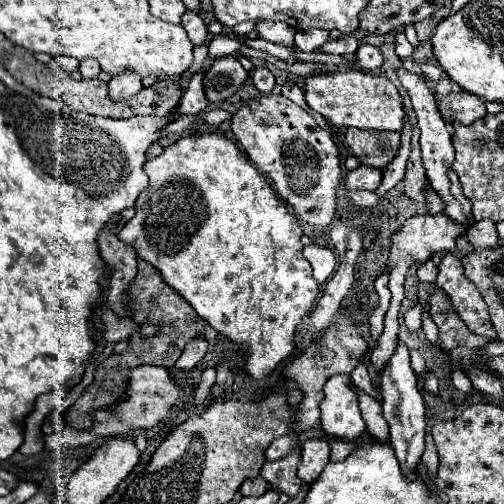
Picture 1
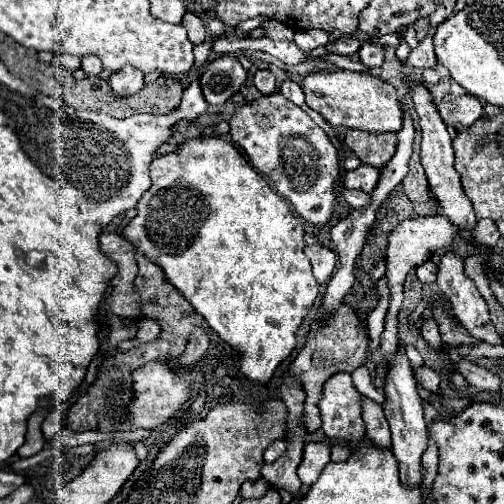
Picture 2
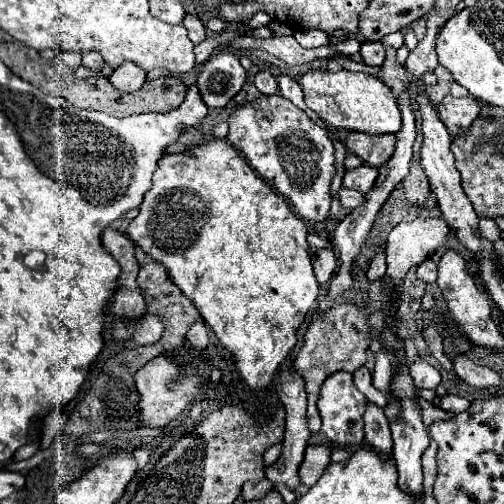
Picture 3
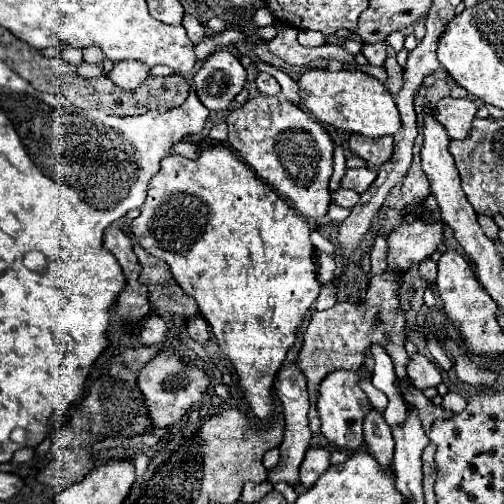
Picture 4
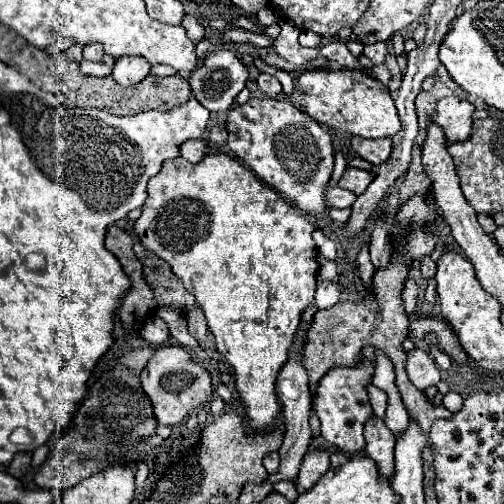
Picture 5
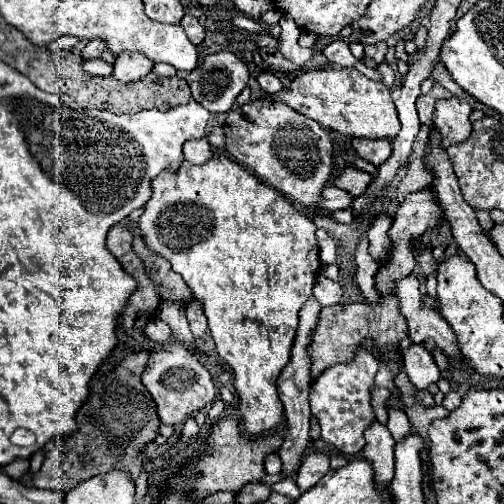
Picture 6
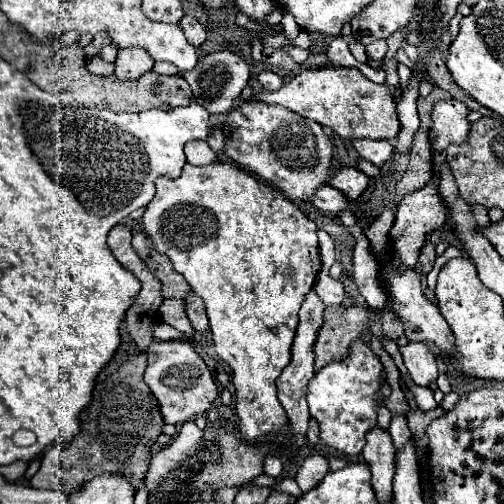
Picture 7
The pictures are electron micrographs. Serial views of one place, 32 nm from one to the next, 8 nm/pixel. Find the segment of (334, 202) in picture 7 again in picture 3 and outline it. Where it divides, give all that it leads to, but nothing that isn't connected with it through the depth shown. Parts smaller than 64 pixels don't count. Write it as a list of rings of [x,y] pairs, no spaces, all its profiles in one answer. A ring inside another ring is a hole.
[[[340,188],[338,192],[338,198],[340,198],[340,204],[348,210],[354,210],[356,206],[362,206],[366,202],[366,196],[358,190],[346,190],[346,188]]]

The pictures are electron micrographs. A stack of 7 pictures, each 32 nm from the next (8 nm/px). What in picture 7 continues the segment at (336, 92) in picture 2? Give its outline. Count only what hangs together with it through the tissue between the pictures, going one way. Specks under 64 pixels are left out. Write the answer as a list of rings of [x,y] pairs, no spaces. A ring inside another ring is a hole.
[[[324,66],[314,70],[302,70],[280,90],[260,90],[258,94],[254,94],[254,98],[268,104],[286,106],[304,118],[332,128],[342,138],[394,140],[400,132],[400,122],[396,116],[396,106],[390,88],[368,80],[358,68]]]

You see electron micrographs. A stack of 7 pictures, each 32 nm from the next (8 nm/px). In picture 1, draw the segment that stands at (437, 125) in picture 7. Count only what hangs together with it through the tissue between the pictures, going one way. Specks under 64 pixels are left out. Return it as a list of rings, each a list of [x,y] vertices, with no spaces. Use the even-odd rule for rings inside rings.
[[[466,90],[446,94],[442,98],[442,106],[438,104],[438,108],[442,108],[440,112],[446,122],[460,122],[466,126],[486,114],[484,100],[474,94],[468,94]]]

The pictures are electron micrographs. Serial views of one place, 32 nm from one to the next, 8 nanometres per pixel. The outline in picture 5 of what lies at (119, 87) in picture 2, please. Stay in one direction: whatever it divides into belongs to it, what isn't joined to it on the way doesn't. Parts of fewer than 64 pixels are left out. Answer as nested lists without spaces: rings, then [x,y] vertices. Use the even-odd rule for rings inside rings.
[[[120,58],[116,60],[114,68],[112,68],[112,78],[124,86],[124,88],[132,88],[138,82],[142,82],[150,72],[150,64],[146,60],[140,58]]]

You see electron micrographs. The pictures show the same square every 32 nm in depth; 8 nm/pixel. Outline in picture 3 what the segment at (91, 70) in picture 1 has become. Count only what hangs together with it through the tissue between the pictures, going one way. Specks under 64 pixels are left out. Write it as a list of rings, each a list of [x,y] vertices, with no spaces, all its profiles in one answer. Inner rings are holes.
[[[84,52],[84,56],[82,56],[82,64],[84,64],[84,68],[88,68],[88,70],[96,70],[96,72],[100,72],[102,66],[104,66],[104,60],[100,60],[100,56],[98,56],[96,52]]]

